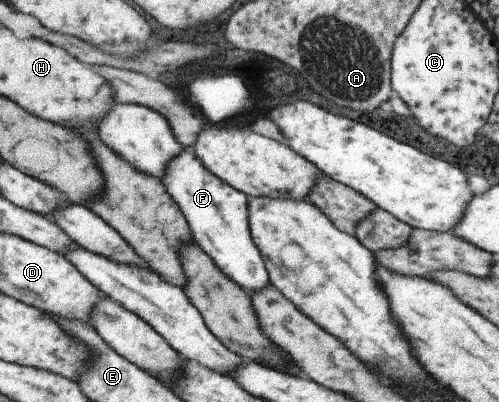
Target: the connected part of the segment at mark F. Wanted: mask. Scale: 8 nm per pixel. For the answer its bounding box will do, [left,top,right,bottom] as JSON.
[163,147,271,290]

